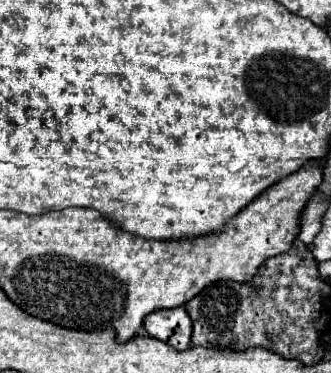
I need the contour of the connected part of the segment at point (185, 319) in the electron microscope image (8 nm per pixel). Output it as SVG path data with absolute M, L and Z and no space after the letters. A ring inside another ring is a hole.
M185 307L159 309L145 317L143 327L159 341L165 341L177 351L185 351L191 345L191 319Z

